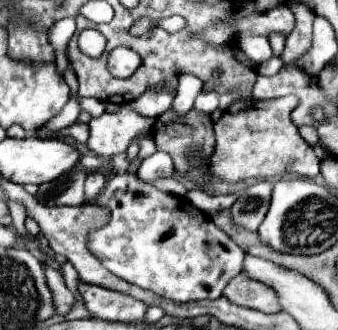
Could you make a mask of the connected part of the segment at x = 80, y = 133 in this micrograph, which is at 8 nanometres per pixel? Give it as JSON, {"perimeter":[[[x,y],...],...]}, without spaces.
{"perimeter":[[[75,122],[75,124],[71,124],[71,126],[61,130],[59,135],[75,138],[79,144],[85,144],[87,138],[89,138],[89,126],[83,124],[83,122]]]}

